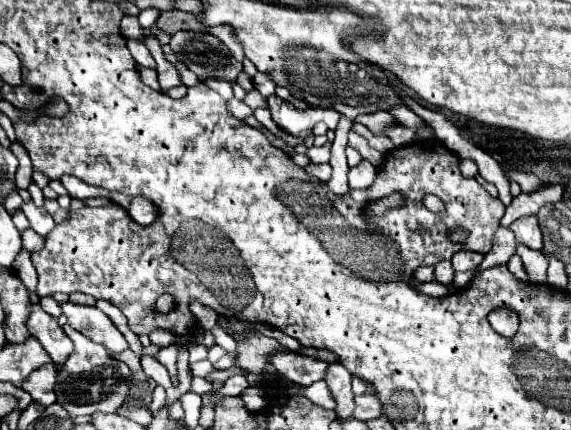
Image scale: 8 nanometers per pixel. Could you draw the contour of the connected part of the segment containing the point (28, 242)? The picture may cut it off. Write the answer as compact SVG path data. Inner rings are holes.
M26 229L26 231L22 231L22 247L30 253L40 251L44 247L44 237L36 235L36 231L32 231L32 229Z

